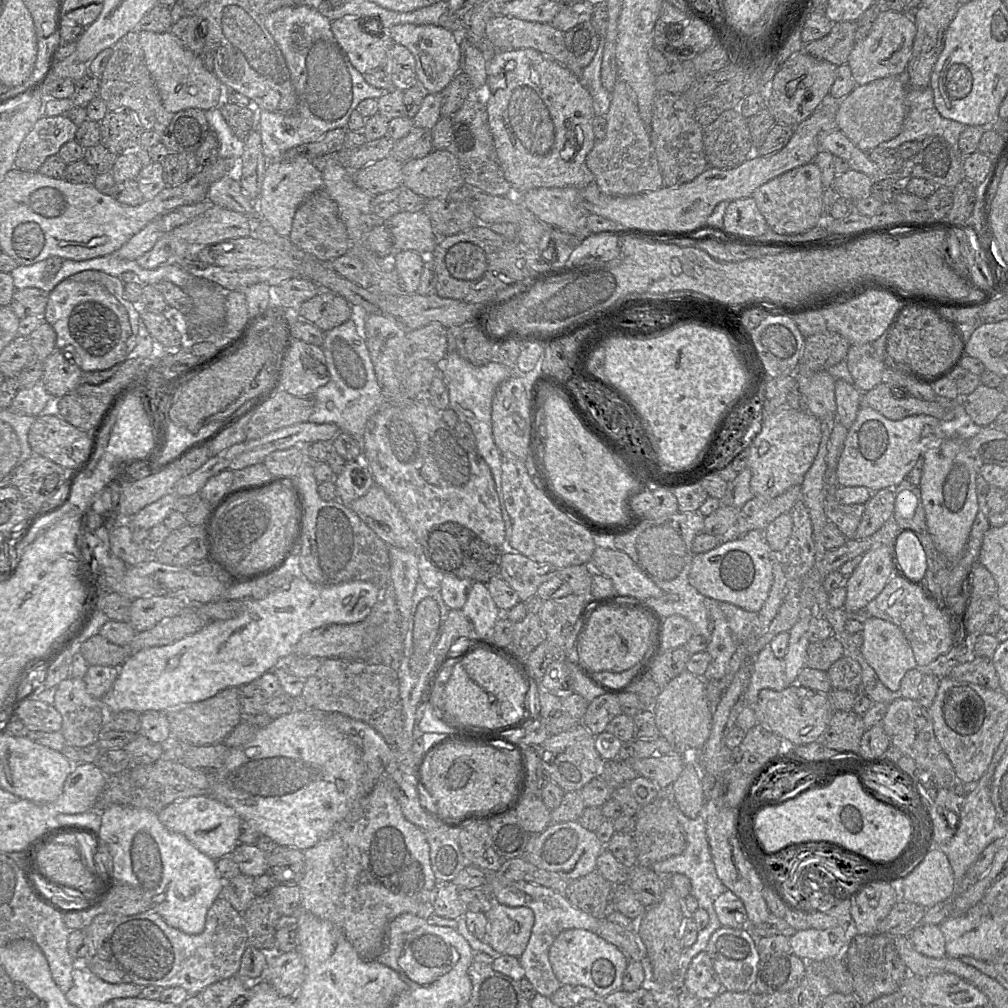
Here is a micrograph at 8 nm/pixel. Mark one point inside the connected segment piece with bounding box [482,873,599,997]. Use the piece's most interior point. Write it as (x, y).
(553, 912)

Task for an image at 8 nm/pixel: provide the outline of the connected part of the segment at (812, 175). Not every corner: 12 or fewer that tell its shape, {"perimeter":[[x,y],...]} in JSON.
{"perimeter":[[819,168],[789,170],[751,195],[770,230],[824,220]]}

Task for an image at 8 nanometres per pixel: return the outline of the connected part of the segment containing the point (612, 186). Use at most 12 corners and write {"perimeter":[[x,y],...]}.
{"perimeter":[[621,79],[586,156],[600,192],[660,189],[650,126]]}

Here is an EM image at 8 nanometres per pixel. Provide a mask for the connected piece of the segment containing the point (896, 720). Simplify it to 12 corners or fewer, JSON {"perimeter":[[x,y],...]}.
{"perimeter":[[896,695],[881,725],[890,743],[929,772],[958,785],[928,710]]}

